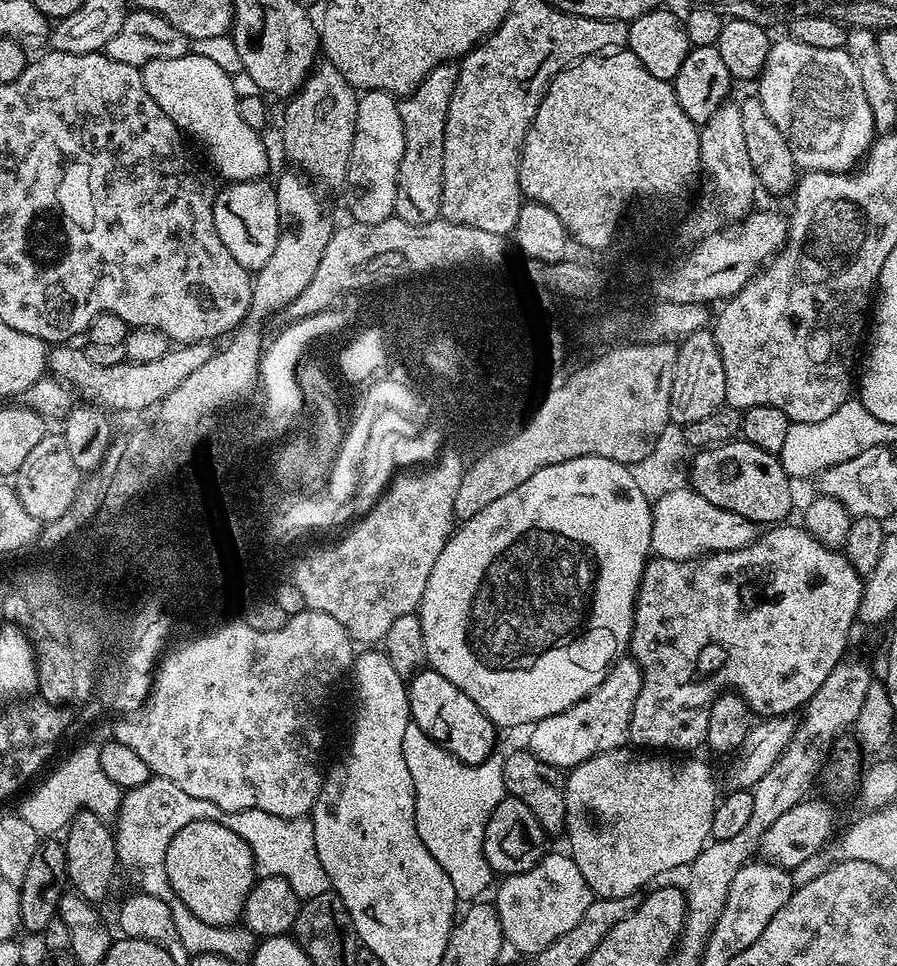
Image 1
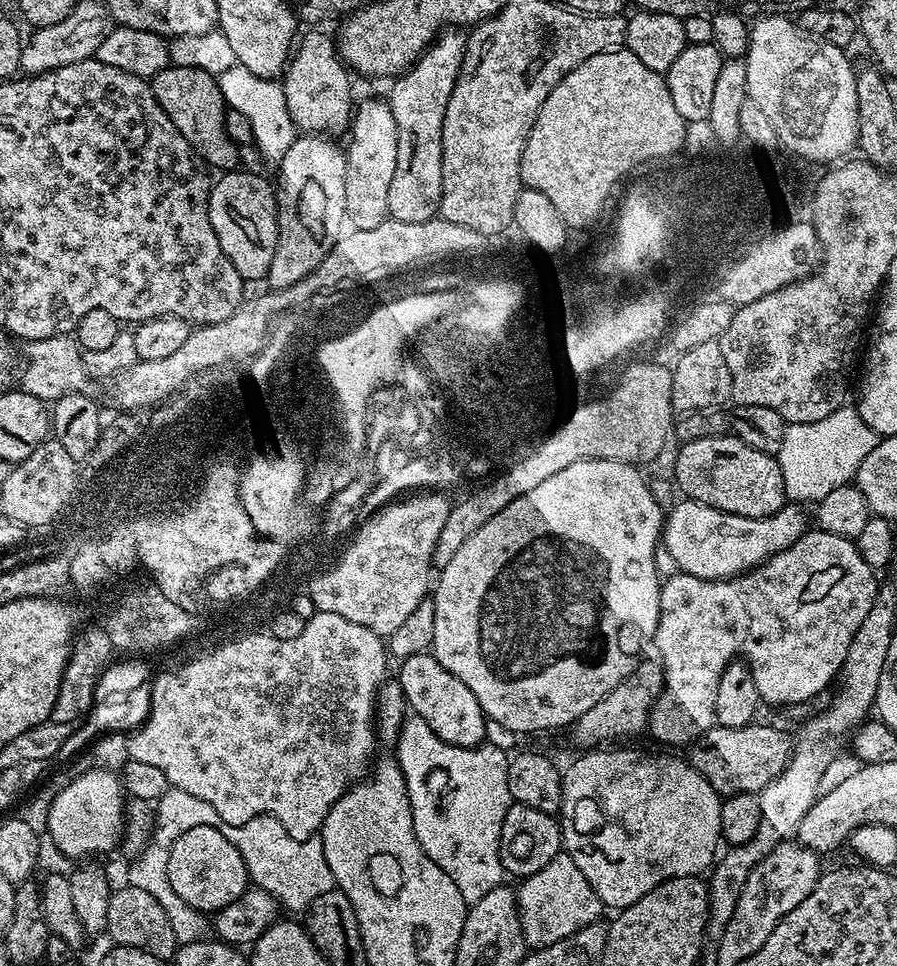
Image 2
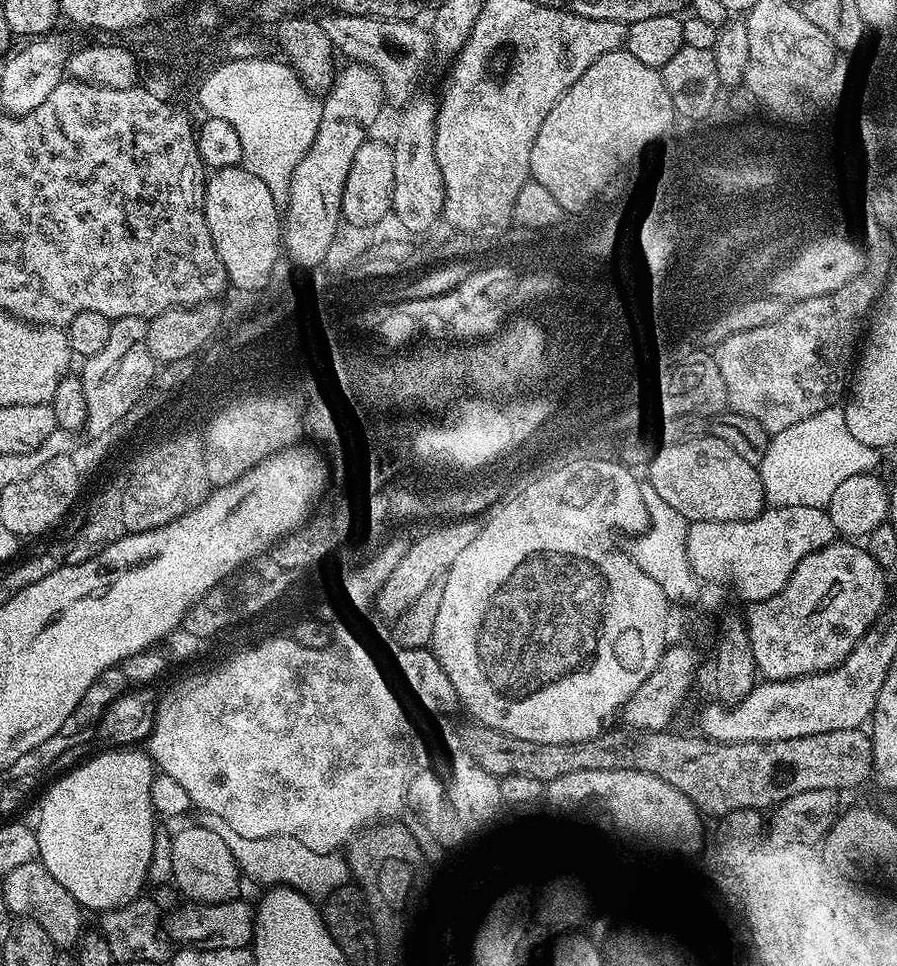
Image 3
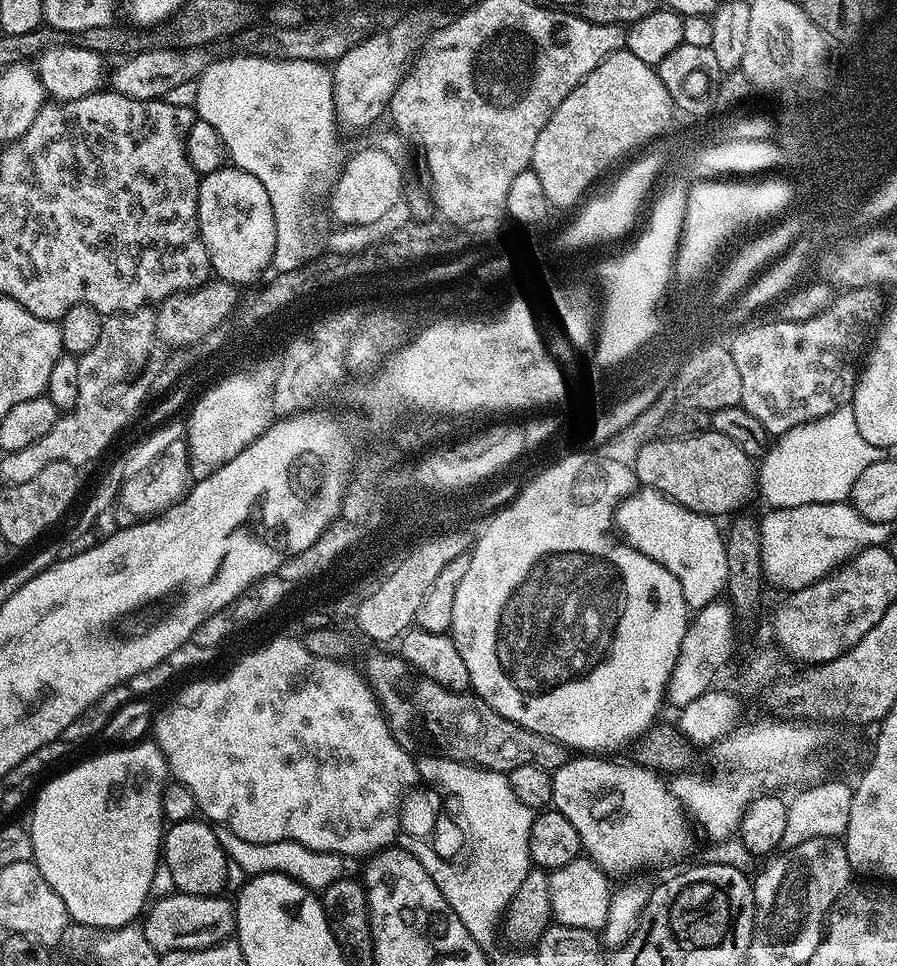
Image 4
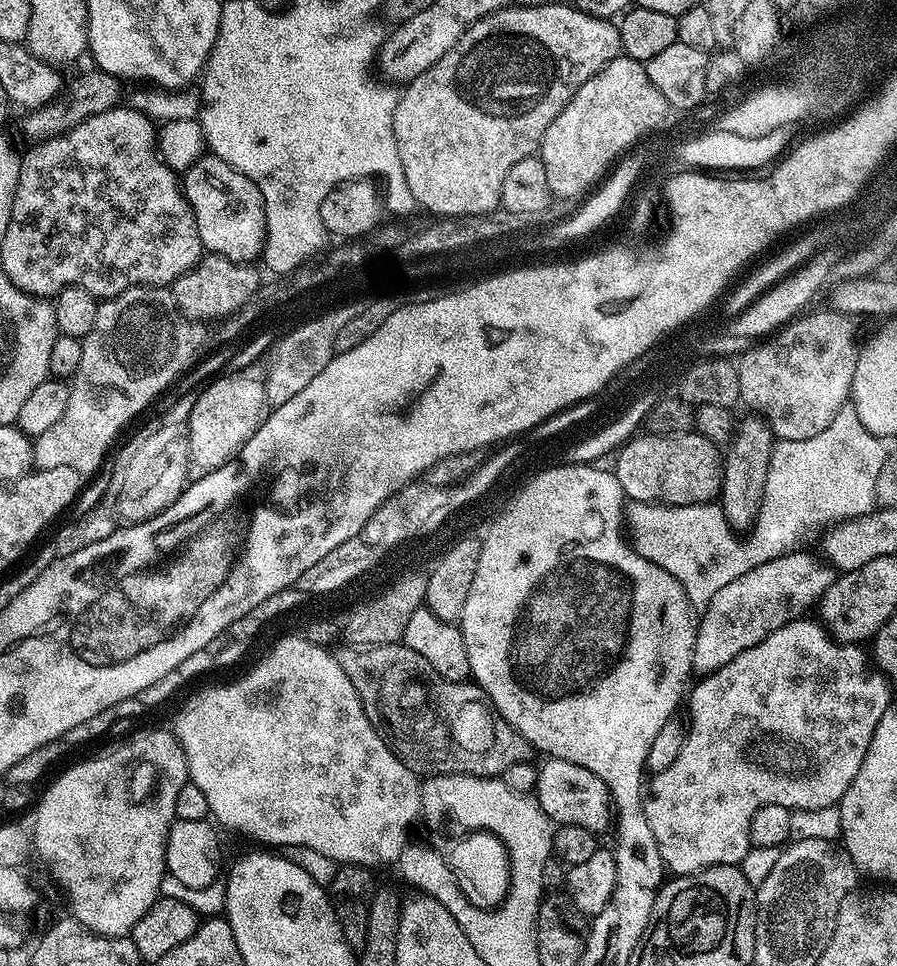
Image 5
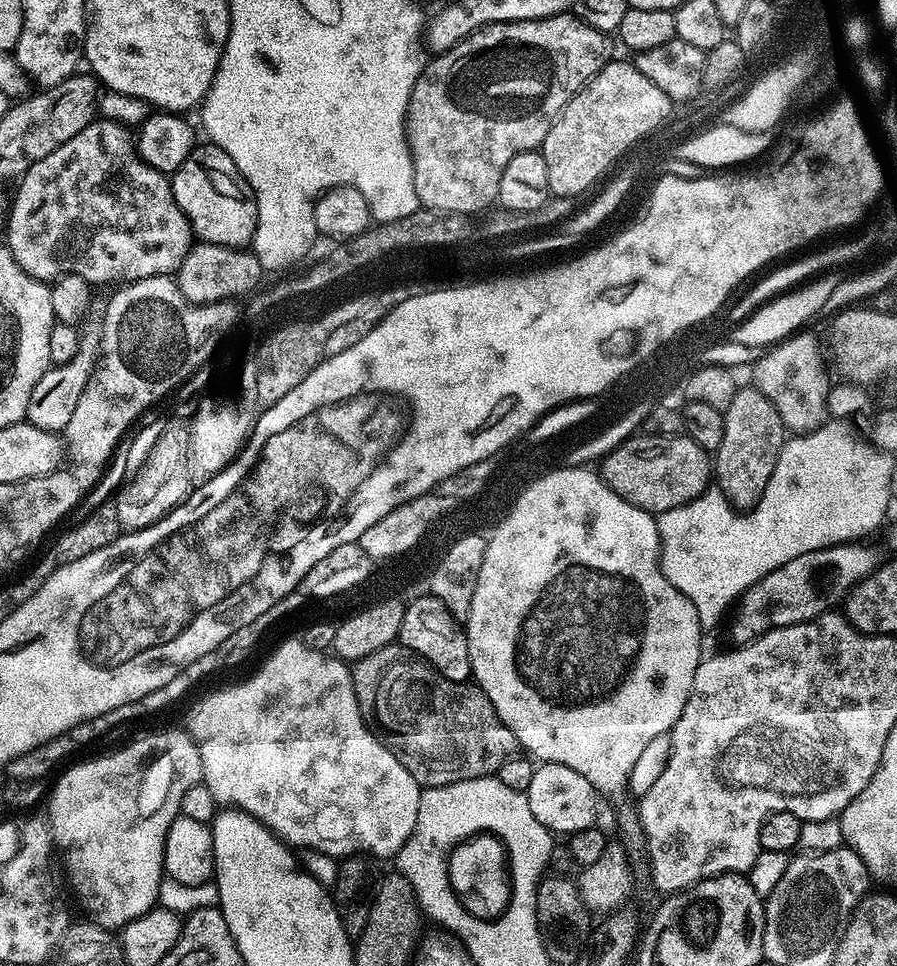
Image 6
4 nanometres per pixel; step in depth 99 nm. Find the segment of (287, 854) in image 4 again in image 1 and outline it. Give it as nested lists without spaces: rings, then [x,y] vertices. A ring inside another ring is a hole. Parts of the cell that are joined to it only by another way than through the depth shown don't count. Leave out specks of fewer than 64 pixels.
[[[159,778],[127,789],[120,797],[119,814],[114,820],[114,856],[116,852],[121,866],[136,879],[139,891],[151,896],[160,892],[160,888],[148,888],[148,880],[160,880],[166,846],[182,826],[188,826],[195,820],[218,822],[234,830],[234,834],[238,834],[246,846],[250,846],[252,863],[257,873],[261,877],[282,878],[301,901],[329,891],[328,875],[326,870],[322,870],[322,862],[318,862],[311,819],[289,818],[262,810],[227,812],[222,810],[222,806],[214,806],[214,802],[206,802],[206,798],[194,798],[186,794],[186,790],[174,786],[174,782]],[[131,806],[133,812],[129,812]]]

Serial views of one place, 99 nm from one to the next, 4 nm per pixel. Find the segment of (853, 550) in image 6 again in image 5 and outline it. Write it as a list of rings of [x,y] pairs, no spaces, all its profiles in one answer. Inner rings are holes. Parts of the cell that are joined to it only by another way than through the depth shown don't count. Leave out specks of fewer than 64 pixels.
[[[804,551],[787,552],[785,556],[762,562],[762,566],[754,566],[754,570],[742,574],[742,578],[734,578],[734,582],[722,586],[722,590],[710,598],[696,626],[696,641],[692,647],[693,673],[717,672],[726,666],[726,662],[774,634],[774,630],[801,619],[807,608],[815,609],[819,605],[832,584],[834,572],[827,563],[816,561]]]

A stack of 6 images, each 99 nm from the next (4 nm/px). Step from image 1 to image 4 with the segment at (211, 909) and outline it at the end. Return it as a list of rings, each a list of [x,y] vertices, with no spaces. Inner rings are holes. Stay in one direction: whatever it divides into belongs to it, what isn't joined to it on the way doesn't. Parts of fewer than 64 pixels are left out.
[[[197,818],[171,825],[162,836],[162,862],[170,866],[177,892],[195,896],[219,896],[226,888],[226,868],[229,857],[220,844],[217,829]]]

